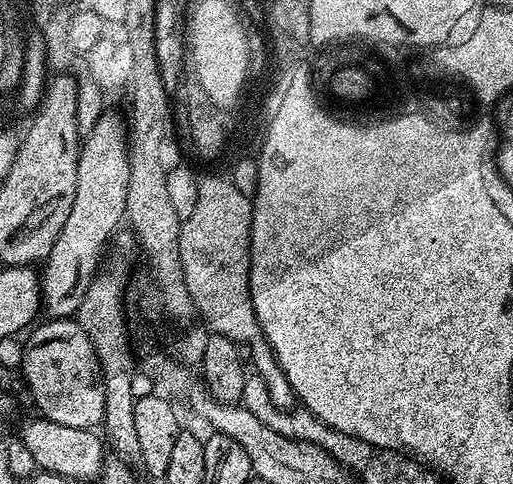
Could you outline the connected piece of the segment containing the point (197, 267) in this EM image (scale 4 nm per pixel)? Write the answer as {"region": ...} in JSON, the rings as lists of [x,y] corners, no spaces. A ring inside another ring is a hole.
{"region":[[[205,177],[198,182],[198,195],[196,208],[192,215],[185,217],[180,231],[180,263],[184,267],[184,283],[188,287],[188,295],[192,295],[192,303],[196,313],[199,313],[201,324],[210,333],[219,333],[234,341],[240,347],[250,345],[248,357],[254,360],[253,372],[268,387],[268,395],[274,405],[289,406],[291,401],[286,397],[286,389],[290,384],[267,343],[266,336],[262,334],[260,323],[256,319],[256,311],[252,307],[250,294],[250,228],[252,227],[252,211],[254,210],[251,198],[233,186],[231,178]]]}

